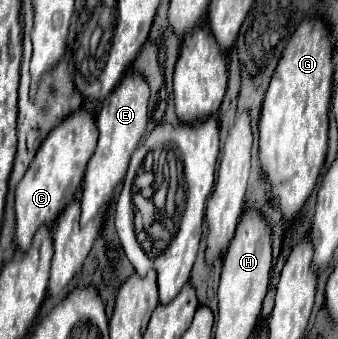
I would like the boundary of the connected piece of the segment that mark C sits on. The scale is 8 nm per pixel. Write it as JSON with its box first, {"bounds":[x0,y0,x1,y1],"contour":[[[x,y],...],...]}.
{"bounds":[16,110,96,252],"contour":[[[78,110],[58,124],[42,142],[36,158],[32,160],[24,180],[16,188],[16,244],[26,252],[40,226],[50,226],[58,214],[70,204],[72,196],[82,184],[86,164],[96,150],[96,122],[86,110]]]}

